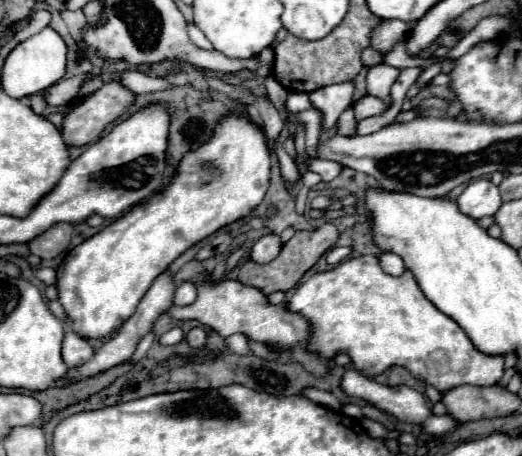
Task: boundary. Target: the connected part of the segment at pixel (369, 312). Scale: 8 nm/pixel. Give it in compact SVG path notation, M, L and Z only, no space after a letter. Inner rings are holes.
M375 256L349 258L329 272L315 274L295 290L295 294L287 302L287 308L309 318L311 322L309 348L313 352L325 358L333 358L345 352L351 356L355 368L365 376L379 376L391 366L403 366L419 380L433 384L439 392L443 392L461 384L491 386L491 384L497 384L505 372L503 368L505 358L479 352L473 346L473 342L467 338L463 328L443 312L439 312L425 298L425 294L421 292L421 288L417 286L409 270L405 270L399 278L389 276L381 270L379 260Z

